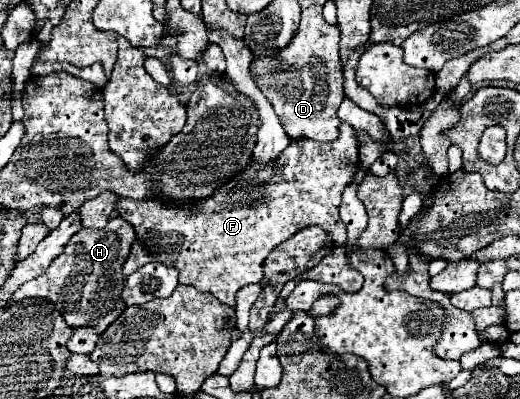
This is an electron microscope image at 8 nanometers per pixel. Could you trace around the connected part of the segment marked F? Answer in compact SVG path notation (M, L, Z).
M342 122L338 128L338 138L334 142L316 142L316 140L290 140L282 156L274 166L258 166L254 158L246 164L246 168L230 178L222 188L218 188L212 196L200 198L192 208L180 208L176 204L162 204L158 200L118 200L118 214L130 222L136 230L138 242L148 250L152 260L162 262L166 266L174 266L180 272L180 282L198 288L200 292L214 294L220 302L234 308L236 292L246 286L262 280L262 262L280 242L288 240L292 234L306 226L320 226L330 234L334 246L342 246L346 242L346 230L338 216L340 200L344 188L352 182L354 174L360 168L358 158L358 136L356 130Z

